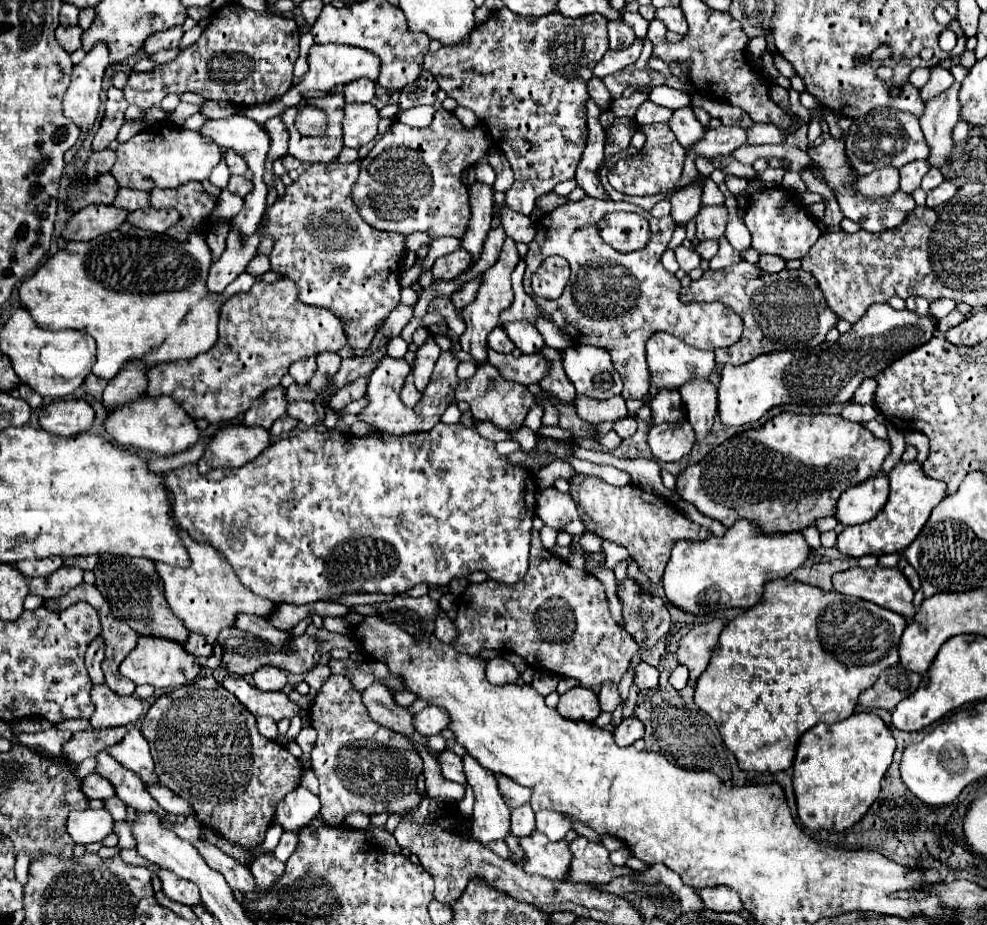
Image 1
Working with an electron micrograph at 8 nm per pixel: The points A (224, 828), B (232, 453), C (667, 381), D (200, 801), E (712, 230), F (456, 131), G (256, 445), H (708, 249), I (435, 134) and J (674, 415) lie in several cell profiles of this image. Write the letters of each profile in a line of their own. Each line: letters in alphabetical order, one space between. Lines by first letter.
A D
B G
C
E
F I
H
J

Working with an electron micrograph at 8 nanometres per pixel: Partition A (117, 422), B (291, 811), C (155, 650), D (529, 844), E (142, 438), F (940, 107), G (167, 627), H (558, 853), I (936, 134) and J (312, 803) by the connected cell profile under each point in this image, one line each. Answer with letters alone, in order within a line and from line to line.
A E
B J
C
D H
F I
G

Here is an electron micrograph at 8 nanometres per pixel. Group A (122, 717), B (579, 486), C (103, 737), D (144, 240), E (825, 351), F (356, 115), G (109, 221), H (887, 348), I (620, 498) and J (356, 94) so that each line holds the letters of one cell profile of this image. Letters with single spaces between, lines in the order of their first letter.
A
B I
C
D
E H
F
G
J

